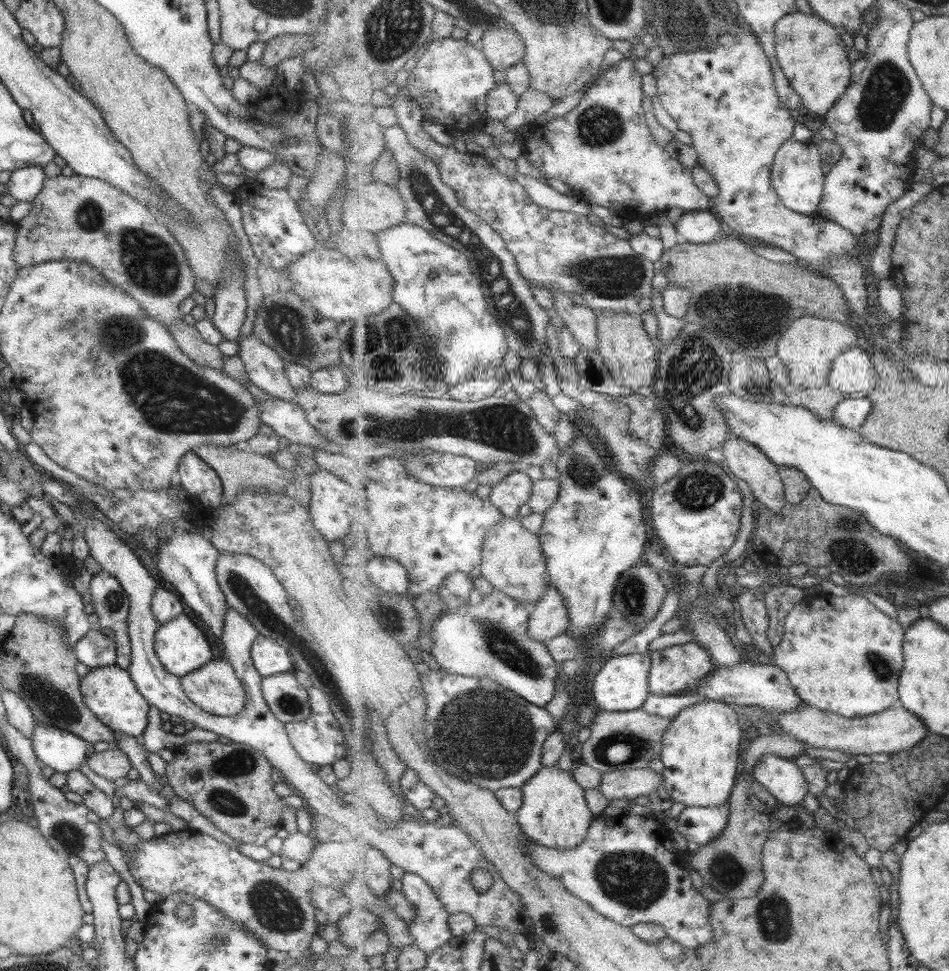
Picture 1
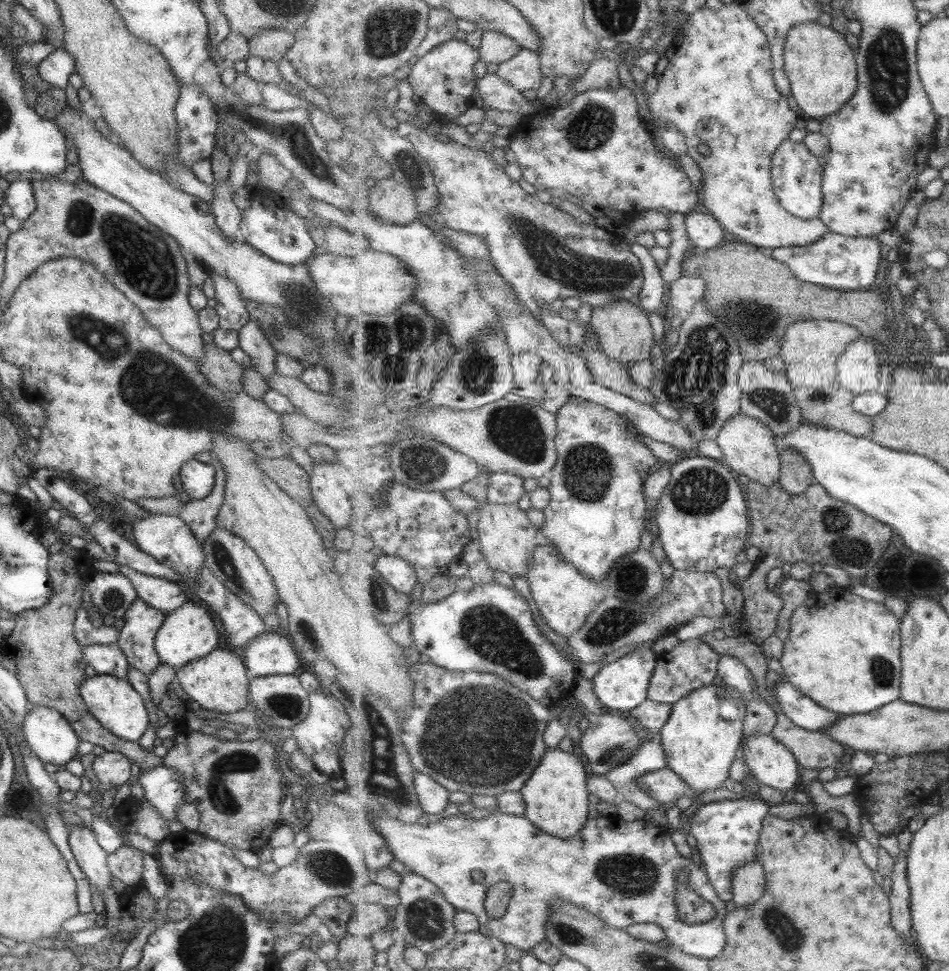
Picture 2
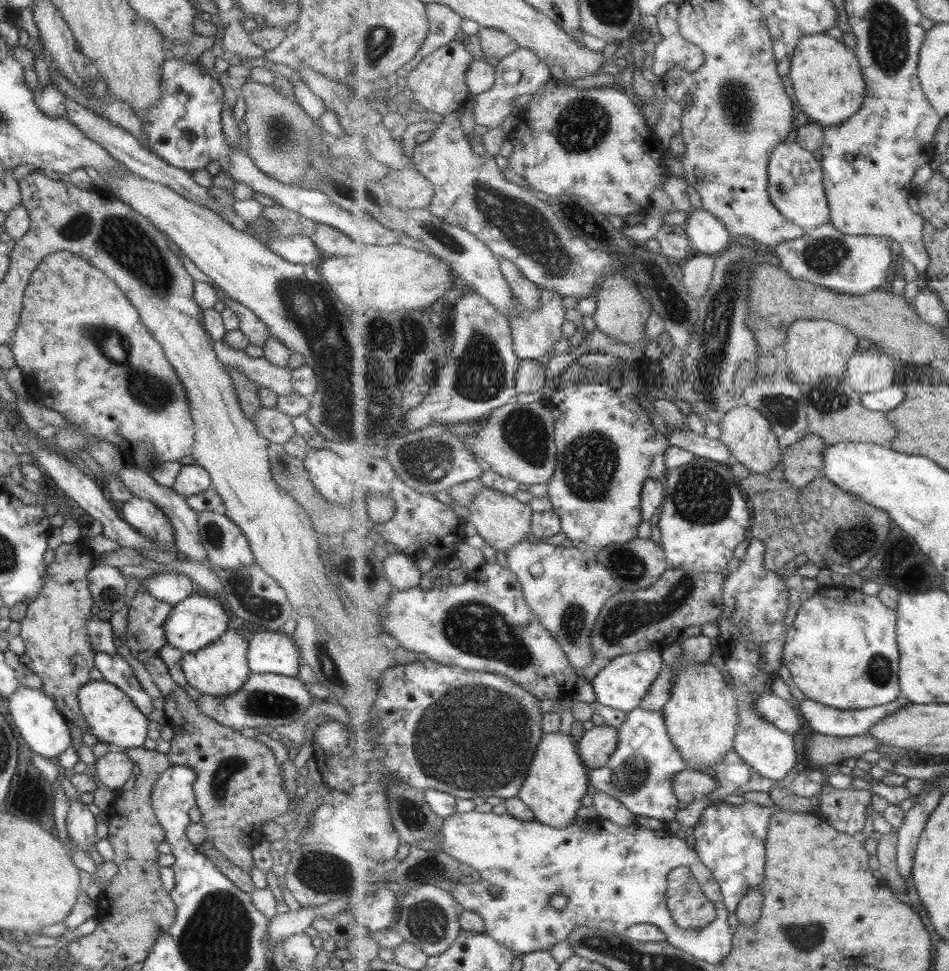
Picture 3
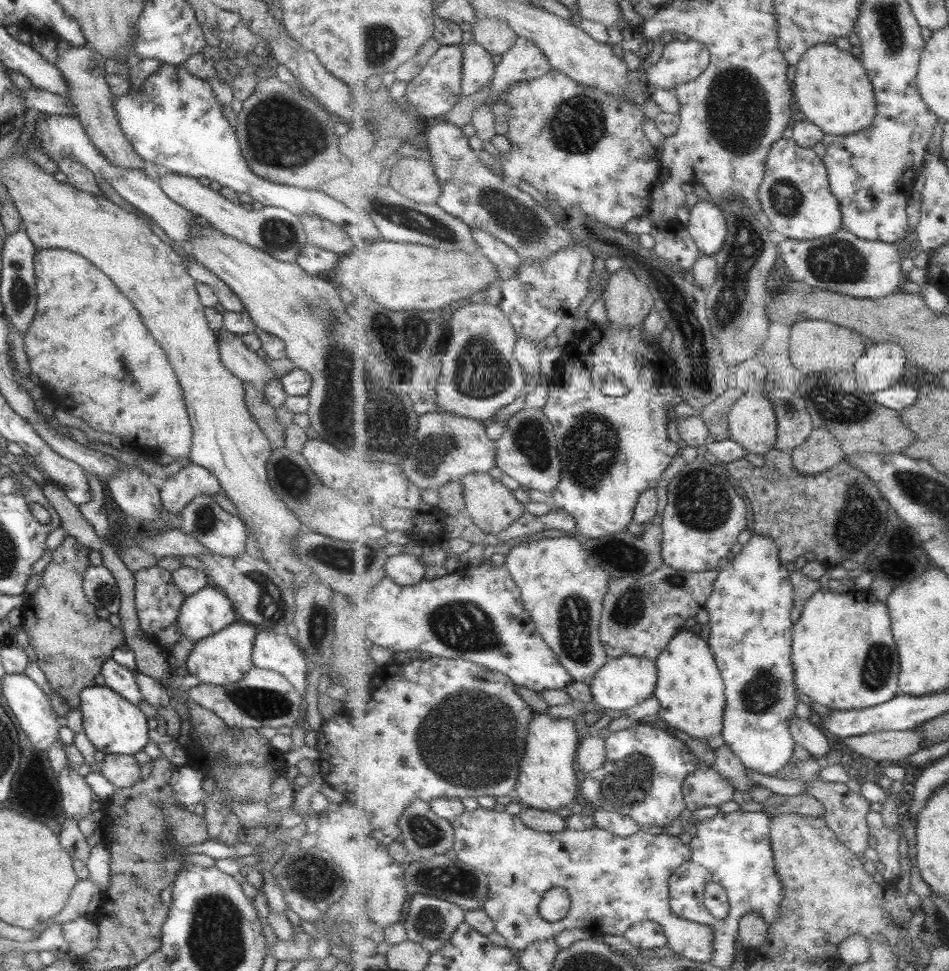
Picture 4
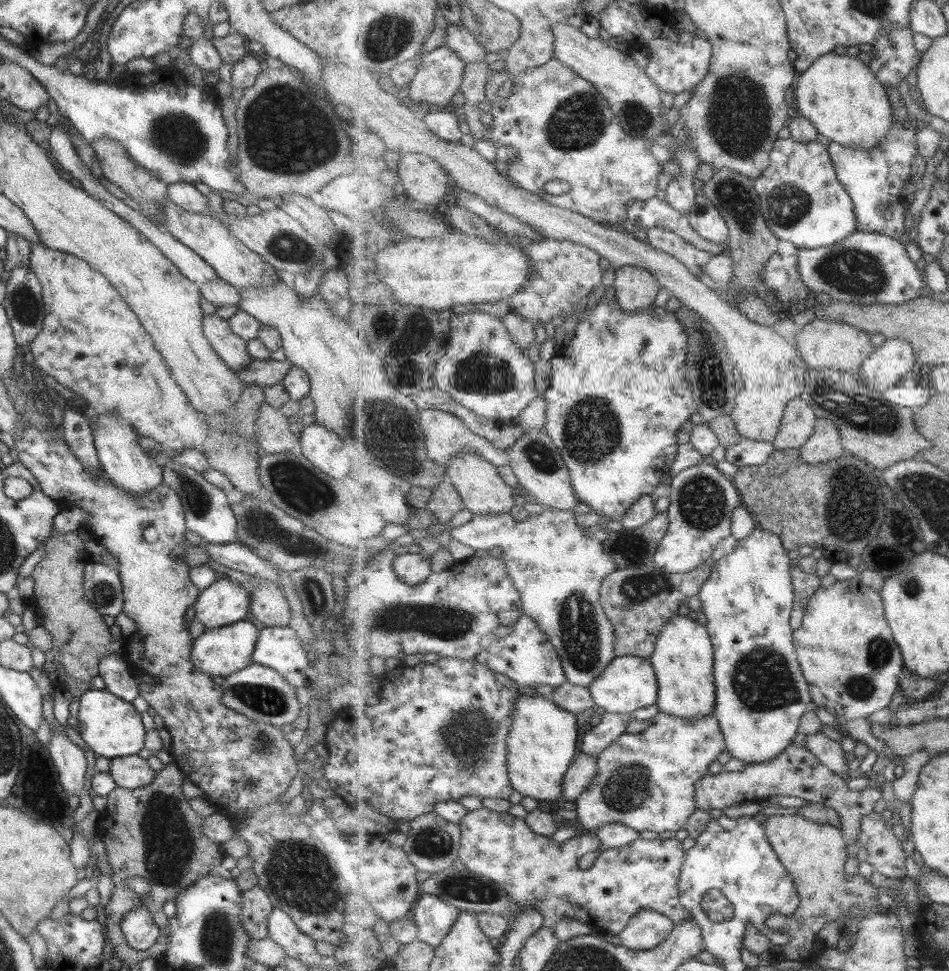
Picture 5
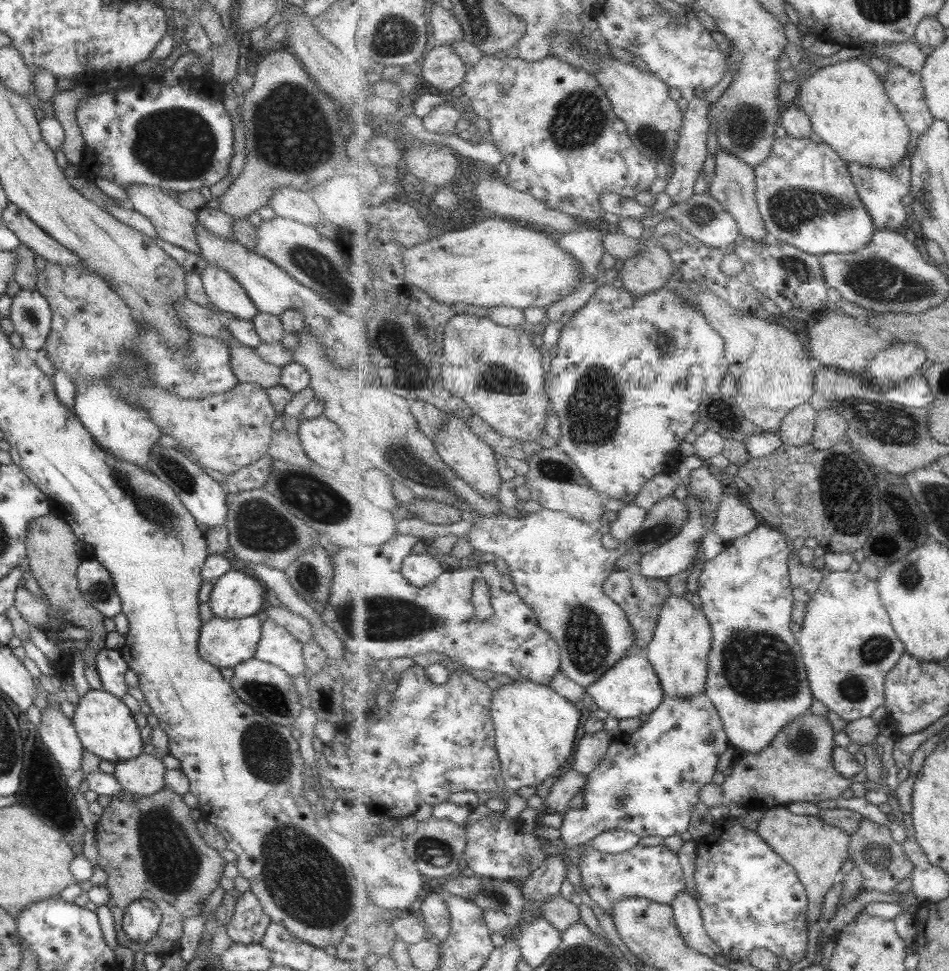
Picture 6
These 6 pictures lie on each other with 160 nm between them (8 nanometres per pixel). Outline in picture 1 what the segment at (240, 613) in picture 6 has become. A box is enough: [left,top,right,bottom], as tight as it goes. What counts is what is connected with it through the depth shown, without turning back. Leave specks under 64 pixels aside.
[154,613,213,678]

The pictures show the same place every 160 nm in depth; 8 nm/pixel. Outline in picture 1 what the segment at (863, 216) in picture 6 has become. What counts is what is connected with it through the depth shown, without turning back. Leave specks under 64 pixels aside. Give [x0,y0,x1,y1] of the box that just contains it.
[772,137,826,215]

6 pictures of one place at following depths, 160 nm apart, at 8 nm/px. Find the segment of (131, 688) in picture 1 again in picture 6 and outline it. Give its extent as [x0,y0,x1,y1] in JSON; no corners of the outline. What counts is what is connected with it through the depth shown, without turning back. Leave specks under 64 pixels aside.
[71,689,143,763]

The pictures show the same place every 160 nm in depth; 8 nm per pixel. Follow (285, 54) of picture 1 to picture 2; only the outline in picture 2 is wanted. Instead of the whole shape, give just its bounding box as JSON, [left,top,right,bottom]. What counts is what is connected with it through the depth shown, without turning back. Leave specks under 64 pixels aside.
[248,29,293,64]

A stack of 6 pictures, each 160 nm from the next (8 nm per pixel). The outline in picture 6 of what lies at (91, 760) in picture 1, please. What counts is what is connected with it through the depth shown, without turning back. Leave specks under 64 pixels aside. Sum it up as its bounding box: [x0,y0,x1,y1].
[112,755,165,796]

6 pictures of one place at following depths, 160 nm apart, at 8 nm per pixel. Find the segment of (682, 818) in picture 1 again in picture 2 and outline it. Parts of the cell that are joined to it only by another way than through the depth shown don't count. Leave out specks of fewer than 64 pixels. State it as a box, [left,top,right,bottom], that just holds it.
[689,796,770,900]

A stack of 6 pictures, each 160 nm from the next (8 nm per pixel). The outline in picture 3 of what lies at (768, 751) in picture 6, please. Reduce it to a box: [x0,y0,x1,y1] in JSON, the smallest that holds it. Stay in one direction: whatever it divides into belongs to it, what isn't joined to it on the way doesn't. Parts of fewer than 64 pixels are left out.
[673,769,873,837]

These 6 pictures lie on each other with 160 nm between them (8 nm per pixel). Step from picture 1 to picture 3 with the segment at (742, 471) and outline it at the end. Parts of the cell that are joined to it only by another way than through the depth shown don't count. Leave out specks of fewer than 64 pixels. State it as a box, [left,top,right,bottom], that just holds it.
[718,403,782,474]

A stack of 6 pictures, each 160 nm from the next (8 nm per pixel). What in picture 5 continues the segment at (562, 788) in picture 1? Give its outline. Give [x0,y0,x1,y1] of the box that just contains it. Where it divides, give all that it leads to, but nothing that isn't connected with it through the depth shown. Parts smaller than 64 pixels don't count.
[507,691,577,802]

